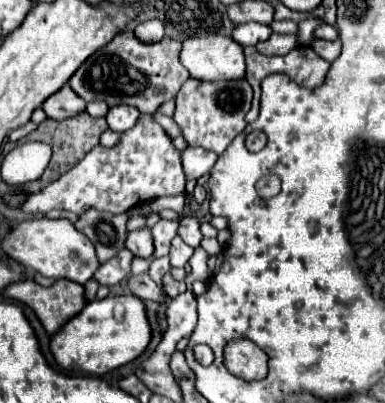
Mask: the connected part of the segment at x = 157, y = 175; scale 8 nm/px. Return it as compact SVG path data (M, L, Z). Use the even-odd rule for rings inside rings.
M146 113L140 115L138 123L132 129L120 135L118 145L114 147L96 145L68 173L64 173L60 179L40 189L38 193L32 193L22 205L22 211L28 215L36 215L36 213L48 213L50 209L64 209L82 215L88 209L98 209L118 215L146 201L168 195L182 195L182 193L186 193L182 151L174 147L172 139L156 123L156 119L150 113Z

